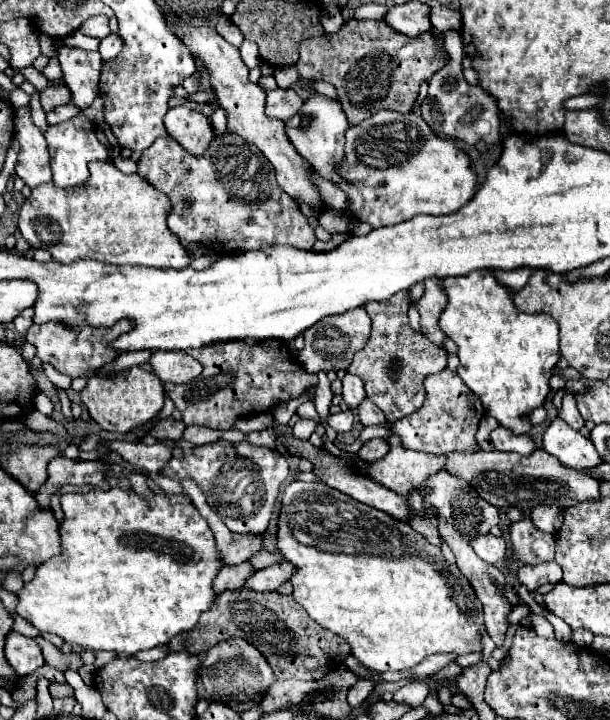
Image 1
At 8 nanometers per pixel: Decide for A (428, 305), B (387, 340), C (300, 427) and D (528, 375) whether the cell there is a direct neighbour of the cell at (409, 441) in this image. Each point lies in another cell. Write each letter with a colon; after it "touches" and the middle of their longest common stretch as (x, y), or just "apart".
A: apart
B: touches (425, 396)
C: apart
D: touches (471, 391)

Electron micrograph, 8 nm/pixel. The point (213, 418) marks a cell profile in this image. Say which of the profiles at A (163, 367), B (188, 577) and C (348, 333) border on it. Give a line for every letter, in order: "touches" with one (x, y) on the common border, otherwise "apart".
A: touches (193, 378)
B: apart
C: touches (305, 370)

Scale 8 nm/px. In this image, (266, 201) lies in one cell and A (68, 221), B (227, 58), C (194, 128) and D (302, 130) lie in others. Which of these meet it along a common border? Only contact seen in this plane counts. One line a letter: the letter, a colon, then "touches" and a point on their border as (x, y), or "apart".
A: touches (170, 211)
B: touches (267, 159)
C: touches (186, 149)
D: apart

